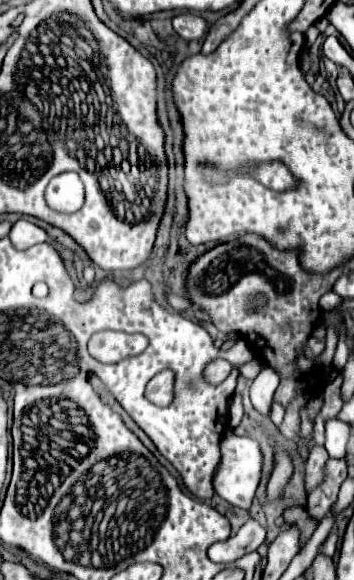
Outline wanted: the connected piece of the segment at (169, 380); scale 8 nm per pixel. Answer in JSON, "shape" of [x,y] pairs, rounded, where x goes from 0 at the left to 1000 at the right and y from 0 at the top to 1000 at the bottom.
{"shape":[[[480,636],[449,640],[421,660],[415,660],[415,688],[427,688],[449,702],[477,702],[489,695],[489,657],[494,647]]]}

